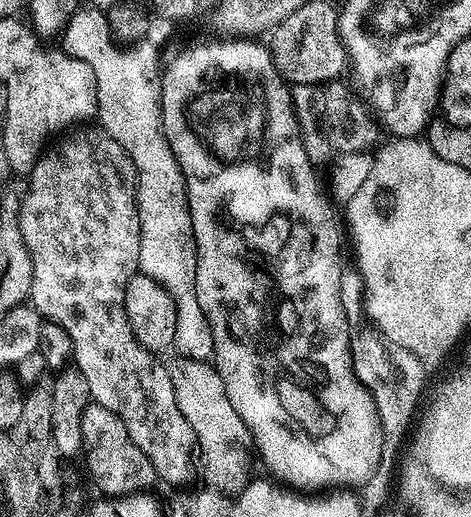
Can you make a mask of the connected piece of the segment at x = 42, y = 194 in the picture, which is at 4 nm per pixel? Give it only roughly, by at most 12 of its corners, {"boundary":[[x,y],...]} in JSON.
{"boundary":[[103,130],[34,165],[30,304],[163,483],[194,476],[169,365],[134,338],[136,168]]}

